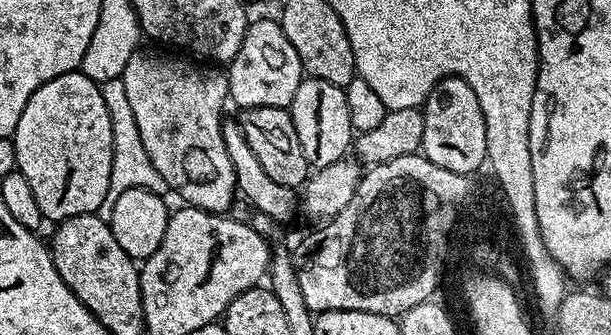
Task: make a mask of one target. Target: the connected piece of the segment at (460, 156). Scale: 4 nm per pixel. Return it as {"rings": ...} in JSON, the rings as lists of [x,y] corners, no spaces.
{"rings":[[[443,76],[427,96],[423,107],[423,140],[421,152],[441,168],[456,174],[472,175],[471,172],[484,167],[488,154],[487,132],[483,108],[479,108],[479,96],[467,80]]]}

